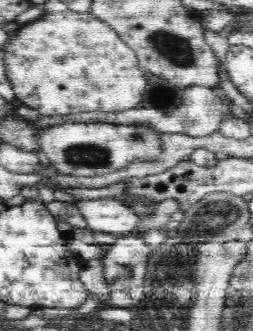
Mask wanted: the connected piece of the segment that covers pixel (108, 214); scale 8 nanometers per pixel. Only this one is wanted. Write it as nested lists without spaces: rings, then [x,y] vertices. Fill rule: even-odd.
[[[115,197],[75,200],[74,204],[92,232],[107,232],[117,237],[136,233],[140,218],[132,207]]]

